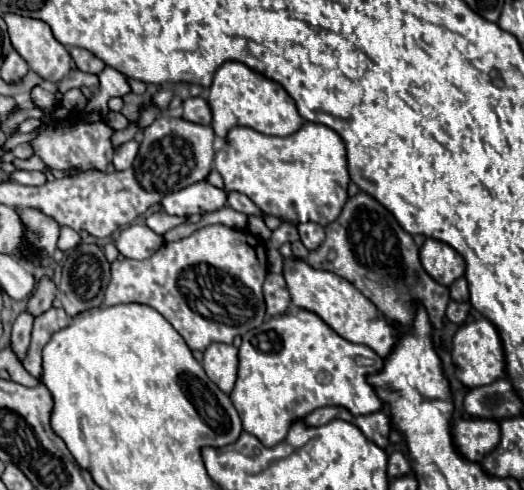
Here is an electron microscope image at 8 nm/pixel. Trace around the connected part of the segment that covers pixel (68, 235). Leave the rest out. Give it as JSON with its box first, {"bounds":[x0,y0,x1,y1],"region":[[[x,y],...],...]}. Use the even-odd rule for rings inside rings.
{"bounds":[58,227,80,251],"region":[[[70,227],[60,229],[60,237],[58,237],[60,251],[72,251],[74,247],[78,247],[78,243],[80,243],[80,235],[74,229],[70,229]]]}

